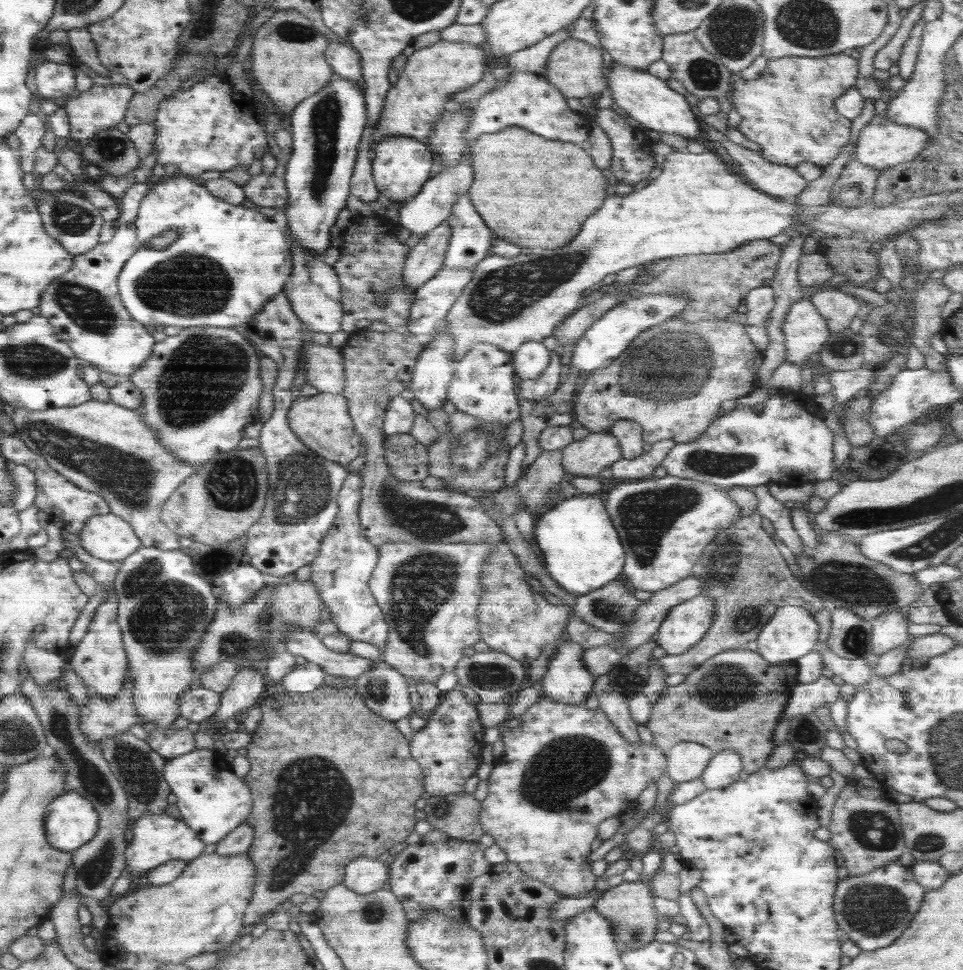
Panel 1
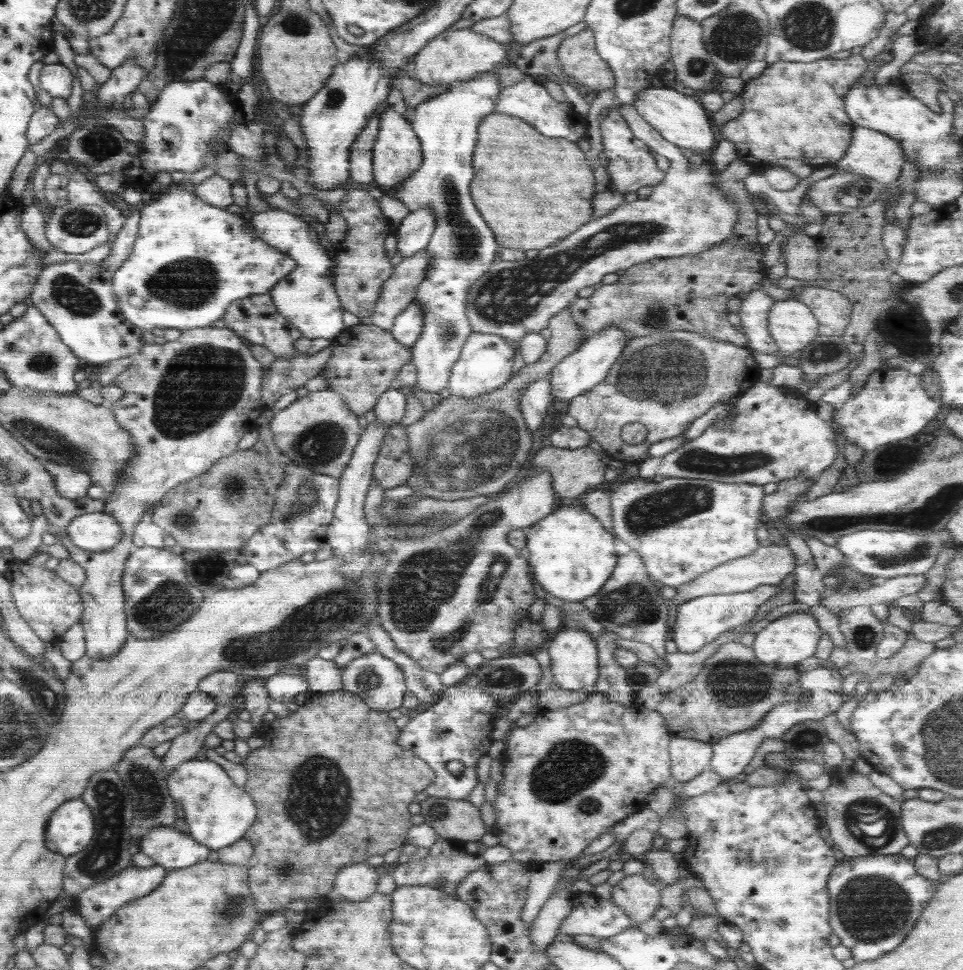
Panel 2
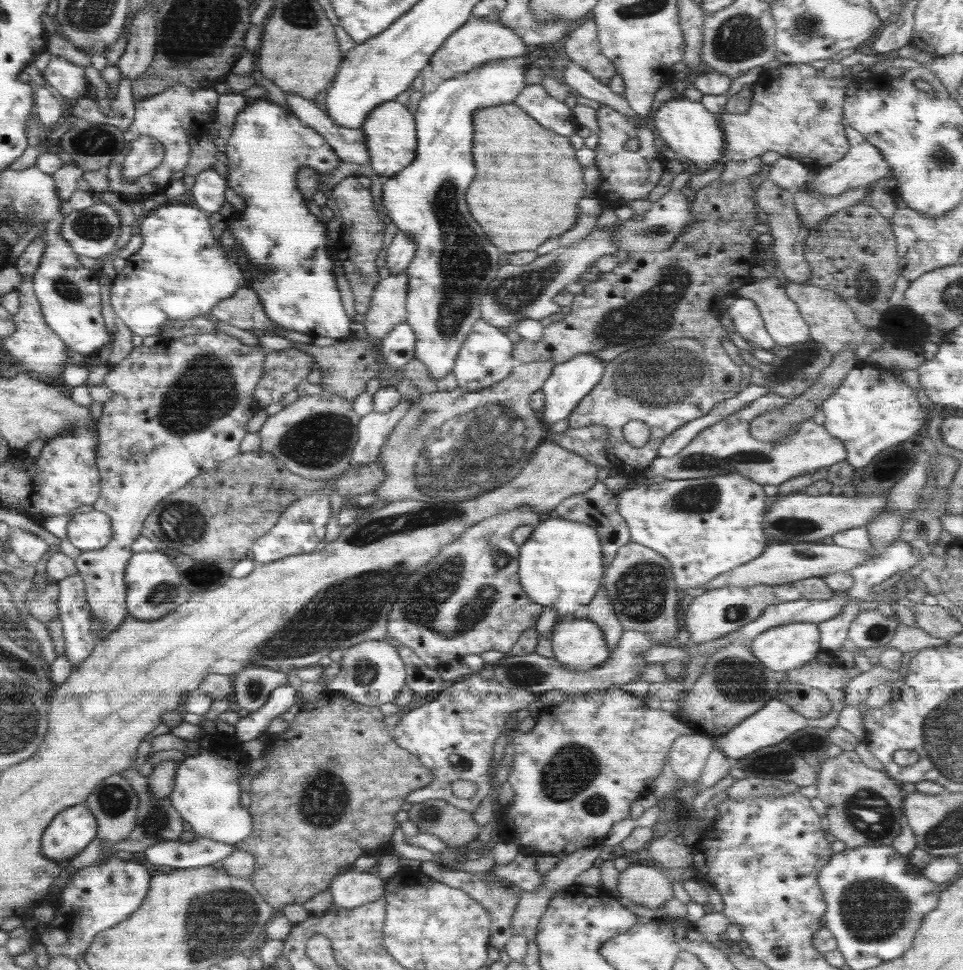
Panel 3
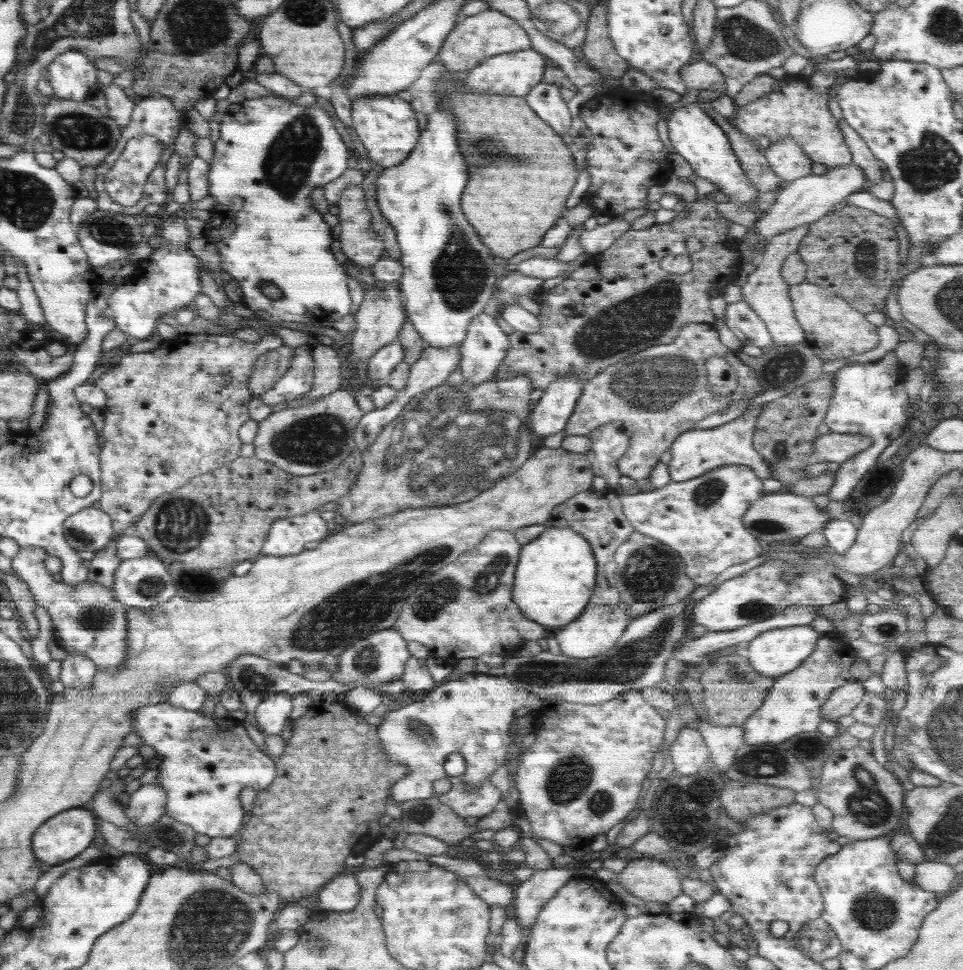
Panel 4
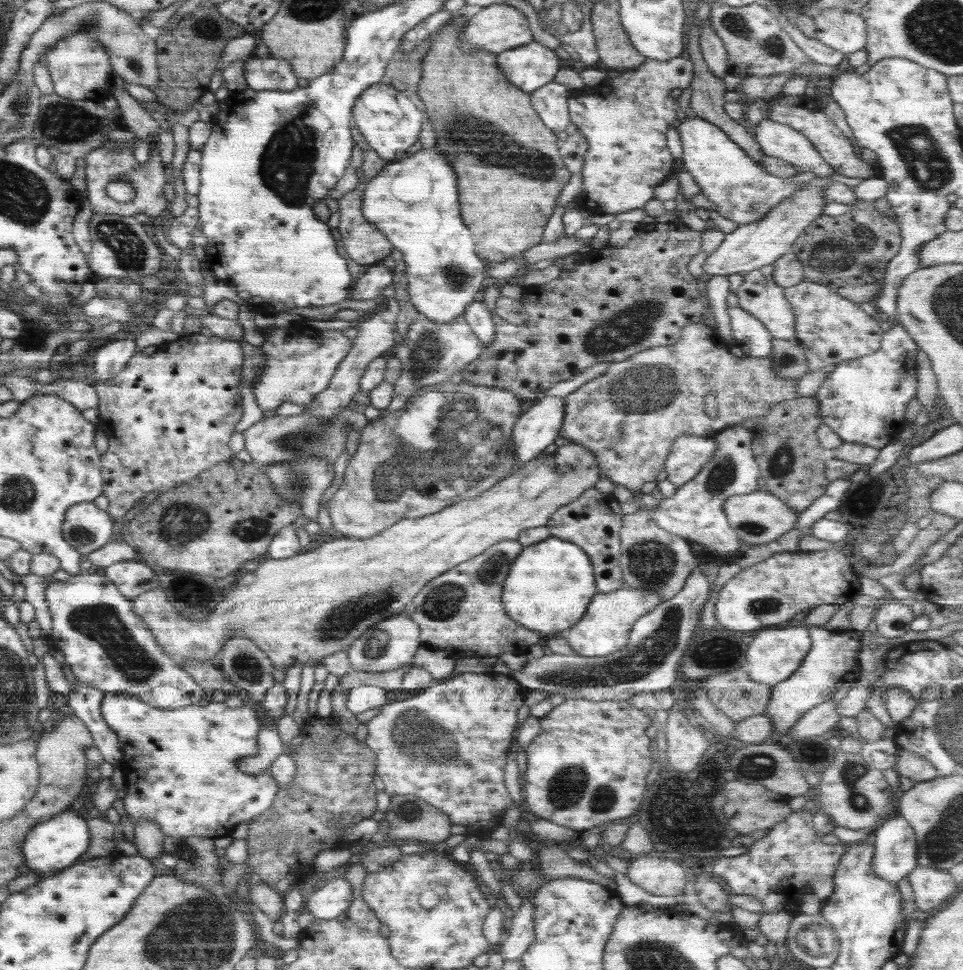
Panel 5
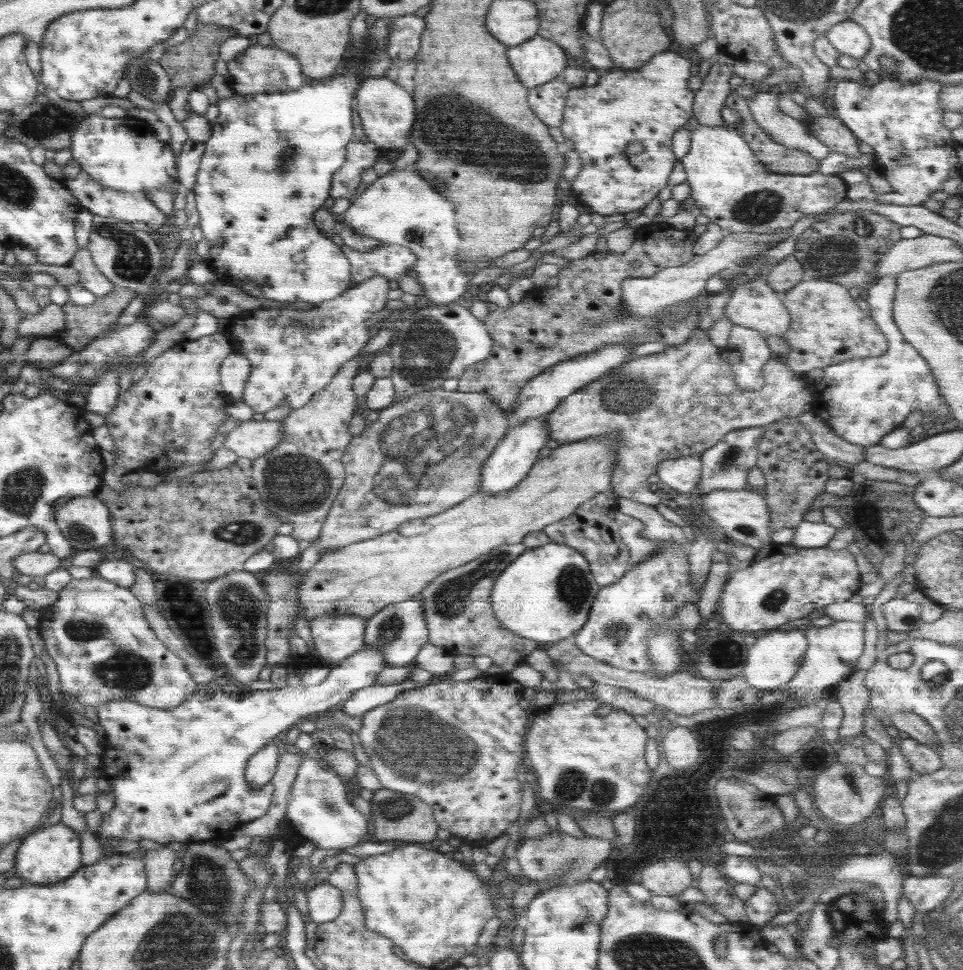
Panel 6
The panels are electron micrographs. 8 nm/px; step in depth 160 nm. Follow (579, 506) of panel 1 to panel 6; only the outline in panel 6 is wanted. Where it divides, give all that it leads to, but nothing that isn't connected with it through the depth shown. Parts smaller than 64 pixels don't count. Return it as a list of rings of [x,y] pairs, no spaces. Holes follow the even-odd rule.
[[[550,542],[524,552],[506,567],[494,582],[490,605],[502,628],[546,647],[573,638],[584,627],[600,589],[580,552]]]

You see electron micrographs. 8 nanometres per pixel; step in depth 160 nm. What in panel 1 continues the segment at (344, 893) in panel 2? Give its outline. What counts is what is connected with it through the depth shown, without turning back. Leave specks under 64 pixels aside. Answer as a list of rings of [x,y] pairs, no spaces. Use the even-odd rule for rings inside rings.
[[[361,857],[346,865],[342,883],[358,894],[368,894],[382,889],[389,877],[389,867],[386,863]]]

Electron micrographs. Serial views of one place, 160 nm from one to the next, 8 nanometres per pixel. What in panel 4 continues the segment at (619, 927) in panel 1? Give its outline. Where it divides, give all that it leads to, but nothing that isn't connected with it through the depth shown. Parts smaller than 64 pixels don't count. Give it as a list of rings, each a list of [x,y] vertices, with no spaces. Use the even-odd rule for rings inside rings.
[[[655,859],[629,860],[628,866],[617,874],[616,882],[645,901],[668,903],[683,894],[676,869]]]

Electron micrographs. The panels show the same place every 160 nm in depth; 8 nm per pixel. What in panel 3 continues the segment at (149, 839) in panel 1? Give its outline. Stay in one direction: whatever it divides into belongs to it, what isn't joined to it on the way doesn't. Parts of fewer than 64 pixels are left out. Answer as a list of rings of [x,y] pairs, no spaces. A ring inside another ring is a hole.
[[[197,836],[193,841],[184,843],[179,840],[162,840],[150,846],[144,851],[144,856],[154,866],[172,866],[178,869],[198,869],[202,866],[210,866],[214,863],[228,859],[232,855],[235,845],[225,842],[218,842],[209,838]]]

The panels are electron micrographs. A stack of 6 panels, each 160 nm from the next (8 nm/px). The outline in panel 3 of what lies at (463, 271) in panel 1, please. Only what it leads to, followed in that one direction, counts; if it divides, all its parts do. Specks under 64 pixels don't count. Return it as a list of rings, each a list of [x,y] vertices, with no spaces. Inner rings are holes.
[[[406,322],[397,324],[387,335],[380,341],[380,353],[388,368],[399,368],[415,356],[416,337],[412,327]]]

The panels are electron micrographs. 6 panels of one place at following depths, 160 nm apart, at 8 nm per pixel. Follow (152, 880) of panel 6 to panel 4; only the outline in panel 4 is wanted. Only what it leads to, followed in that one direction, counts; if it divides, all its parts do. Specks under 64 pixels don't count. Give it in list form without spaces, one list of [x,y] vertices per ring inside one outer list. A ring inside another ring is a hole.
[[[160,784],[141,785],[125,806],[130,822],[135,822],[135,832],[145,830],[165,814],[166,793]]]

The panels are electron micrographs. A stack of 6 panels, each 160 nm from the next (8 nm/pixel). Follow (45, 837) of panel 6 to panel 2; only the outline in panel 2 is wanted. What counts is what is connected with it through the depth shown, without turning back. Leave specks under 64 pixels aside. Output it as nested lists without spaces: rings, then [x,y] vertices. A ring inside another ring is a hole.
[[[80,797],[69,800],[52,814],[46,828],[46,848],[62,857],[72,857],[95,838],[95,817]]]

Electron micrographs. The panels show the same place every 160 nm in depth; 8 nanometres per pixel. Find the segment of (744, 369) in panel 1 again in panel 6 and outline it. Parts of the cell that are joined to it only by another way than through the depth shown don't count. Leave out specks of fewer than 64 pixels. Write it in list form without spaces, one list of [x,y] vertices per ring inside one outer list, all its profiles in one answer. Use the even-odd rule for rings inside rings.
[[[697,327],[693,329],[691,335],[686,342],[669,346],[664,352],[658,354],[649,354],[648,356],[641,356],[626,361],[622,366],[614,368],[614,371],[600,377],[600,379],[588,383],[586,386],[576,390],[570,396],[563,398],[563,401],[548,414],[548,428],[549,438],[556,440],[560,445],[564,443],[571,443],[581,441],[590,437],[598,437],[606,433],[613,433],[616,431],[619,434],[619,438],[616,438],[613,443],[613,447],[617,450],[617,461],[613,466],[612,480],[610,491],[613,491],[616,497],[627,498],[632,502],[639,502],[640,504],[655,507],[661,500],[655,492],[650,491],[648,483],[648,477],[652,474],[657,474],[658,465],[665,460],[672,460],[684,456],[692,456],[693,454],[701,454],[705,450],[712,448],[716,443],[723,439],[725,434],[732,432],[733,430],[766,426],[771,422],[776,422],[781,418],[788,416],[800,416],[804,412],[812,410],[812,393],[809,389],[808,381],[805,378],[797,377],[791,370],[791,368],[784,362],[778,361],[778,359],[770,359],[762,368],[765,383],[758,389],[754,390],[740,390],[733,380],[732,365],[729,359],[722,359],[719,355],[720,348],[716,347],[712,341],[708,338],[708,333],[704,330],[700,330]]]

